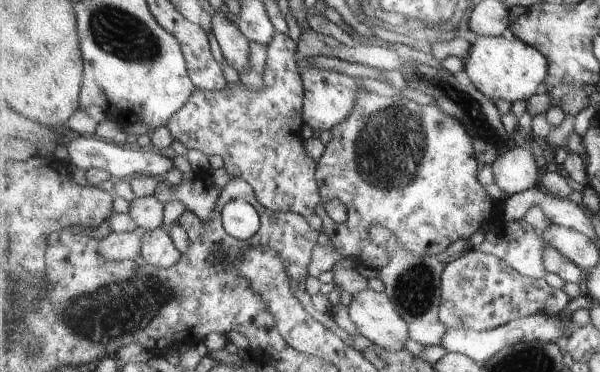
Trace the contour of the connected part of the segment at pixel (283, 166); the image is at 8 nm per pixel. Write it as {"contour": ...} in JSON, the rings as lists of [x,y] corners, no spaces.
{"contour":[[[274,34],[267,46],[264,88],[254,90],[244,82],[231,83],[228,88],[215,91],[198,88],[190,102],[170,118],[167,127],[186,148],[196,148],[208,156],[221,156],[225,170],[231,177],[251,184],[264,208],[298,213],[310,220],[324,200],[317,179],[318,163],[308,156],[302,139],[306,90],[298,70],[296,50],[298,46],[290,36]]]}

